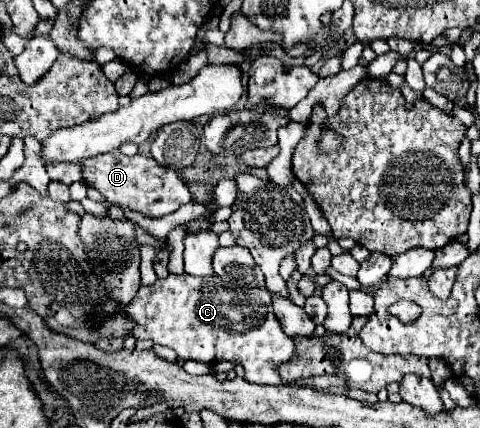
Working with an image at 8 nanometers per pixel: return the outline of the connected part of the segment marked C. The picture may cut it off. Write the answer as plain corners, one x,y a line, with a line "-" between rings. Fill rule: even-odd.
169,273
153,285
141,285
125,311
137,323
133,329
137,339
151,339
153,343
171,347
181,359
209,365
221,361
241,363
245,367
245,379
251,383
281,385
275,367
291,359
295,351
293,339
289,339
279,321
275,321
271,293
267,289
229,287
217,275
191,277
187,273

